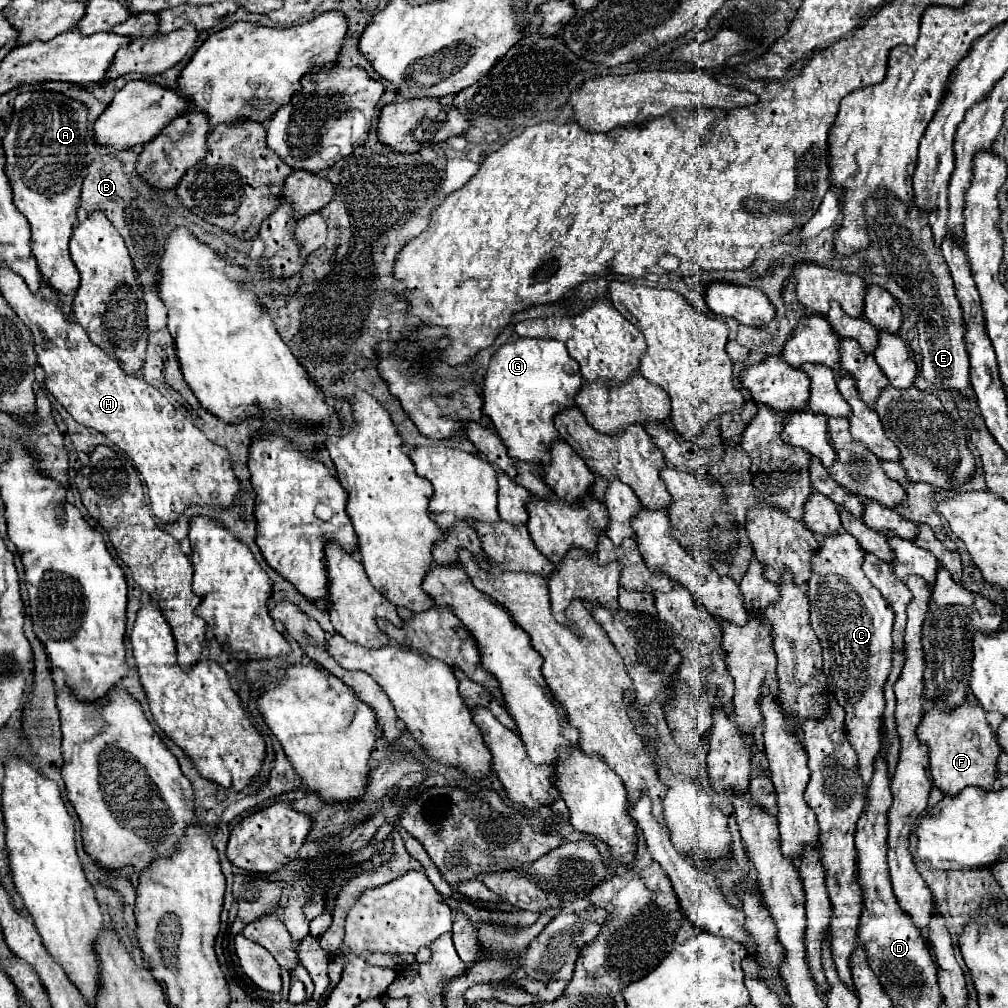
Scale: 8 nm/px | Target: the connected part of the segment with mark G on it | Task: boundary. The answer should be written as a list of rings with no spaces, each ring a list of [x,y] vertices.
[[[517,338],[503,344],[489,362],[485,384],[483,384],[483,414],[491,418],[499,438],[509,450],[511,458],[543,464],[549,460],[549,448],[559,438],[559,432],[553,426],[553,416],[563,408],[575,406],[575,392],[583,386],[579,364],[569,356],[565,344],[555,338]]]

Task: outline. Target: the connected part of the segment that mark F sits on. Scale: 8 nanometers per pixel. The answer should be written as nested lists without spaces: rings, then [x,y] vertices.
[[[963,702],[951,712],[941,712],[935,704],[925,712],[917,728],[917,736],[921,742],[929,744],[929,772],[933,784],[945,794],[955,796],[965,786],[981,786],[991,790],[997,776],[997,758],[1001,754],[1001,746],[985,720],[985,710],[979,704]]]

